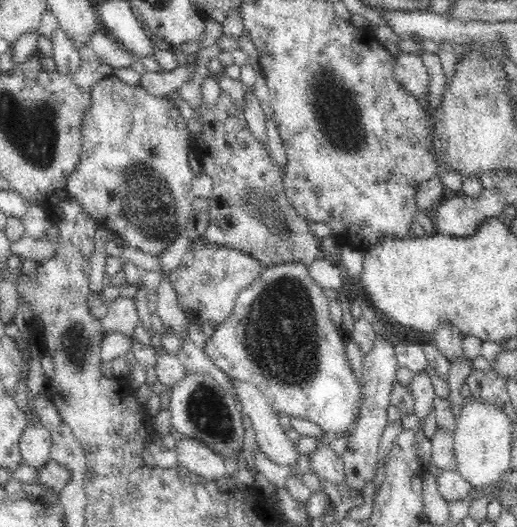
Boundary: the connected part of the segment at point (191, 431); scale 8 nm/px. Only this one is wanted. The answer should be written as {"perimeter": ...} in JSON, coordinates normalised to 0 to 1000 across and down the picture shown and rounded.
{"perimeter":[[[368,706],[329,740],[333,810],[340,812],[352,831],[371,831],[395,839],[402,850],[437,869],[443,879],[451,856],[470,852],[474,812],[464,770],[451,753],[437,746],[418,719],[398,706]]]}

